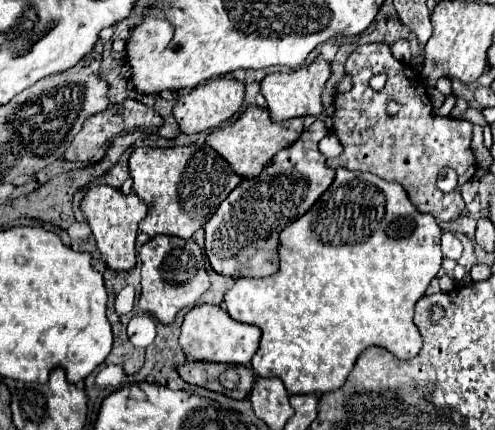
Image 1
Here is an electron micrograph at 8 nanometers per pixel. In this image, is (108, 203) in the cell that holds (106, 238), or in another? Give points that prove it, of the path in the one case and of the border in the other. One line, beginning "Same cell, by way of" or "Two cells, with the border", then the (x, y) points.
Same cell, by way of (121, 229), (121, 213)

